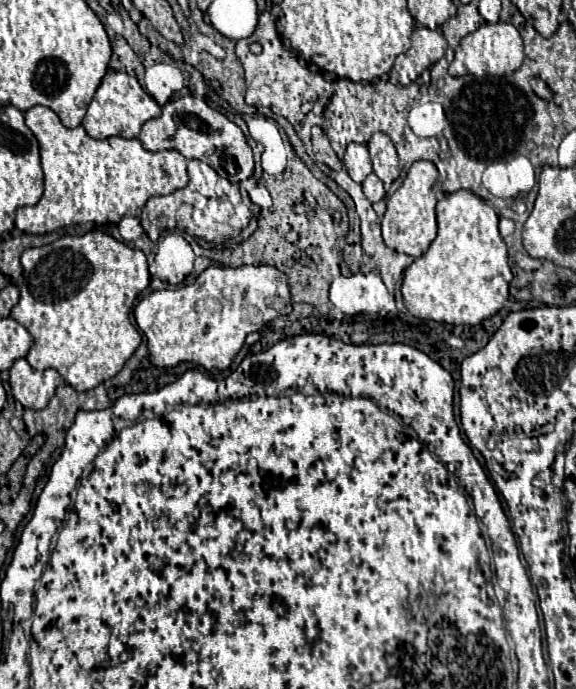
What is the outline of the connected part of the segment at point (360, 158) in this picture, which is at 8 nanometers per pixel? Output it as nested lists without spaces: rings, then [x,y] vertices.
[[[354,142],[348,144],[348,150],[342,160],[344,160],[344,168],[348,170],[354,182],[364,182],[364,178],[373,172],[366,144],[354,144]]]

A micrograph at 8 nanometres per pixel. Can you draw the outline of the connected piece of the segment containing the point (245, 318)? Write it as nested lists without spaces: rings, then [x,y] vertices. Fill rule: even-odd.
[[[272,266],[206,268],[192,286],[156,290],[144,296],[134,318],[146,334],[150,364],[158,368],[194,362],[206,370],[226,370],[240,352],[244,338],[266,322],[292,310],[286,274]]]

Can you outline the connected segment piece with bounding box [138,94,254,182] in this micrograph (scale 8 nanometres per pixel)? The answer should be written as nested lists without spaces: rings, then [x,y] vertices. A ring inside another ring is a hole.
[[[192,94],[162,106],[162,114],[158,118],[148,120],[142,126],[138,140],[146,150],[152,150],[152,152],[178,150],[186,160],[196,158],[196,160],[208,162],[208,166],[212,166],[222,178],[228,178],[230,182],[246,180],[254,172],[252,148],[248,146],[244,132],[234,122],[230,122],[224,114],[208,106],[204,99]]]

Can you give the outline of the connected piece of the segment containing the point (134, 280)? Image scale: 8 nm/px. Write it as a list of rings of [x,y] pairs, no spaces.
[[[88,232],[84,236],[62,236],[52,244],[28,248],[20,256],[24,268],[24,282],[20,286],[20,300],[10,316],[20,322],[34,338],[26,356],[34,370],[54,368],[78,392],[96,388],[100,382],[114,378],[124,362],[140,346],[140,332],[130,322],[130,310],[144,288],[150,284],[150,272],[142,250],[128,248],[104,232]]]

